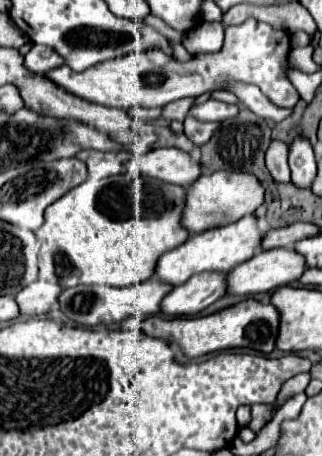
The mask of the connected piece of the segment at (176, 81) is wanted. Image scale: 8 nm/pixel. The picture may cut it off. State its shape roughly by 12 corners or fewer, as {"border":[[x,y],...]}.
{"border":[[247,18],[219,52],[161,50],[47,76],[121,110],[255,84],[299,100],[285,70],[291,36]]}

